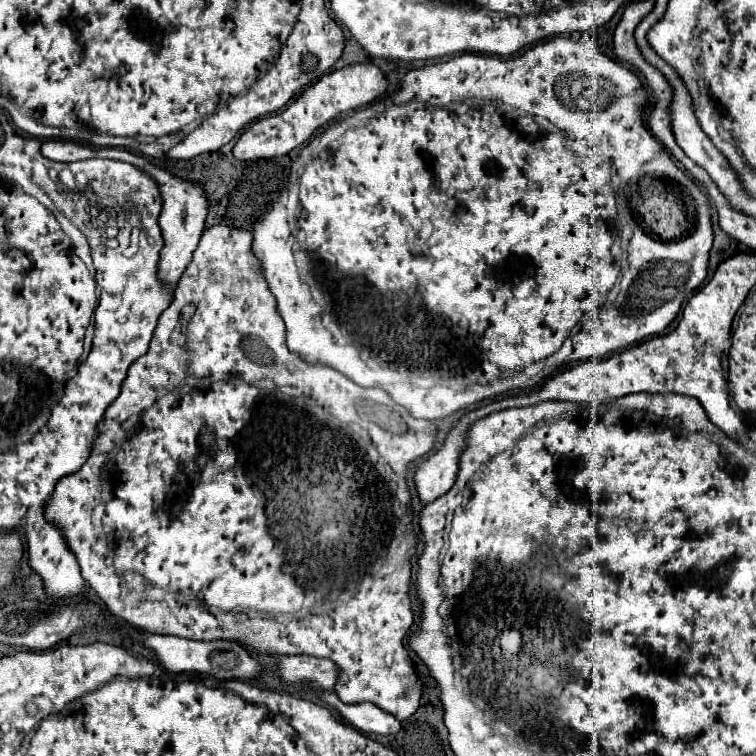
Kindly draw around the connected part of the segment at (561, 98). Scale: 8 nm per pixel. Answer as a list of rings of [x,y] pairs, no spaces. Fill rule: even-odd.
[[[553,38],[509,60],[499,60],[495,56],[483,56],[483,54],[463,54],[449,58],[447,62],[411,70],[409,74],[405,74],[403,84],[399,85],[395,92],[388,94],[393,96],[378,99],[356,110],[352,116],[332,124],[327,131],[307,144],[290,168],[287,188],[273,206],[273,210],[257,220],[253,234],[253,252],[263,264],[265,278],[277,300],[277,312],[281,314],[287,328],[287,348],[291,352],[301,354],[307,362],[323,362],[339,370],[341,374],[349,376],[349,380],[353,380],[357,386],[379,386],[385,392],[389,390],[387,394],[397,404],[407,408],[407,412],[413,418],[437,420],[469,404],[526,387],[529,381],[524,381],[523,375],[527,375],[529,366],[543,359],[544,368],[563,363],[563,359],[548,359],[563,342],[573,342],[573,360],[577,362],[577,360],[605,358],[623,352],[647,338],[663,334],[663,330],[679,314],[685,296],[689,296],[707,276],[709,250],[713,244],[711,212],[701,188],[673,164],[673,160],[663,150],[663,146],[647,132],[641,112],[647,102],[647,96],[639,78],[627,68],[623,68],[619,62],[609,60],[601,50],[598,50],[598,44],[596,47],[589,48],[585,44],[573,42],[571,38]],[[599,96],[611,96],[611,102],[607,102],[607,106],[599,106]],[[465,102],[489,104],[489,106],[465,106]],[[617,208],[621,208],[621,212],[625,212],[627,218],[617,218]],[[296,226],[299,228],[301,248],[307,252],[294,243],[294,237],[298,237]],[[319,274],[323,280],[323,290],[327,278],[327,294],[333,298],[331,302],[337,322],[333,324],[332,332],[325,330],[325,326],[321,324],[323,310],[321,306],[315,304],[313,298],[313,294],[318,292],[325,294],[317,282]],[[411,278],[415,278],[415,286],[421,298],[413,298],[409,292],[405,292],[407,280],[411,282]]]

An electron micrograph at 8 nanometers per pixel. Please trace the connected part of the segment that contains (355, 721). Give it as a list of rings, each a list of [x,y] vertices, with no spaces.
[[[323,692],[319,698],[325,700],[327,704],[331,704],[331,706],[335,706],[339,710],[339,714],[353,728],[357,728],[365,734],[373,732],[373,734],[387,736],[387,734],[397,734],[399,732],[399,720],[393,714],[377,708],[375,704],[353,704],[353,706],[343,704],[337,698],[337,694],[333,694],[333,692]]]

